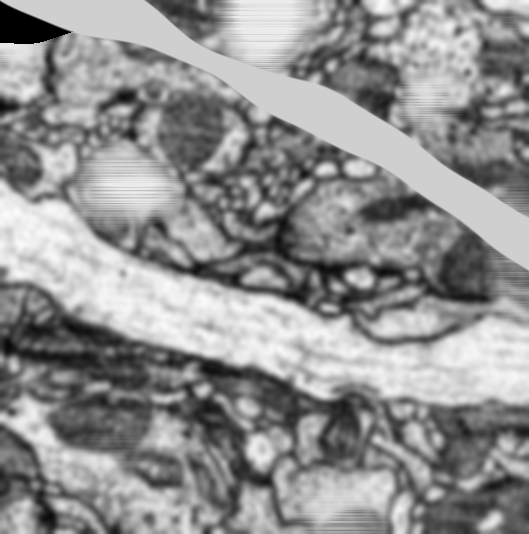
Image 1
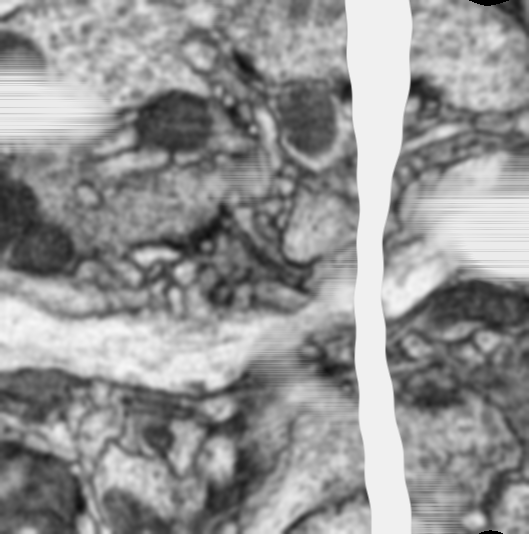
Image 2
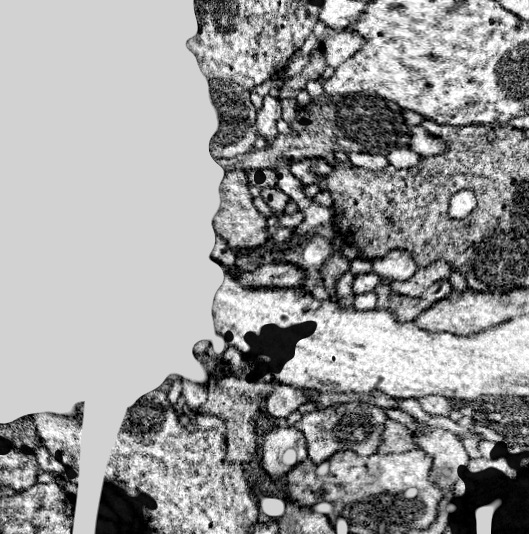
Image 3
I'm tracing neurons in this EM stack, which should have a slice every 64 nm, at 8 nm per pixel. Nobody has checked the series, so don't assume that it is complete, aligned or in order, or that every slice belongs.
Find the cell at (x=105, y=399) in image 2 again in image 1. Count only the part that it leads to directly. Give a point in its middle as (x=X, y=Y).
(x=402, y=411)

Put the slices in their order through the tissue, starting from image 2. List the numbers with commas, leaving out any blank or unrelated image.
2, 3, 1

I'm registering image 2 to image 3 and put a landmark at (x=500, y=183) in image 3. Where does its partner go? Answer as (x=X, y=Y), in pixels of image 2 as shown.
(x=43, y=178)

